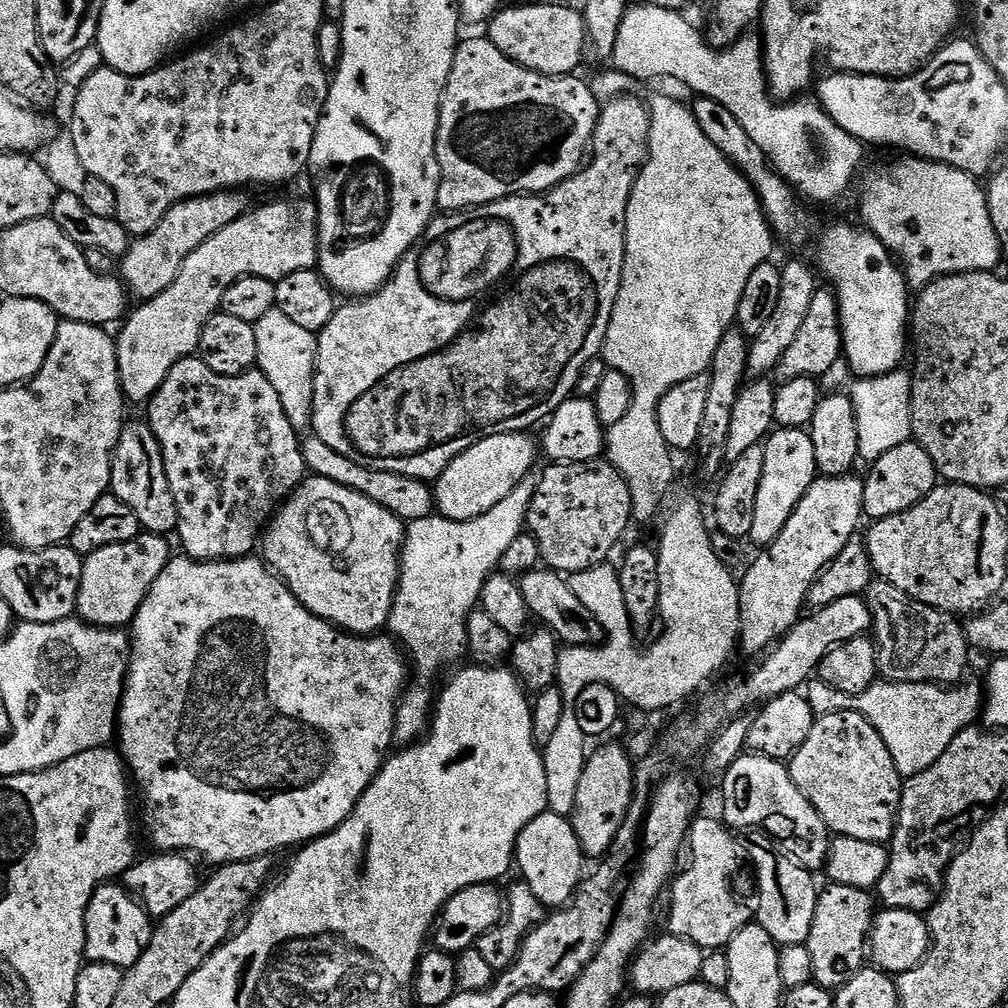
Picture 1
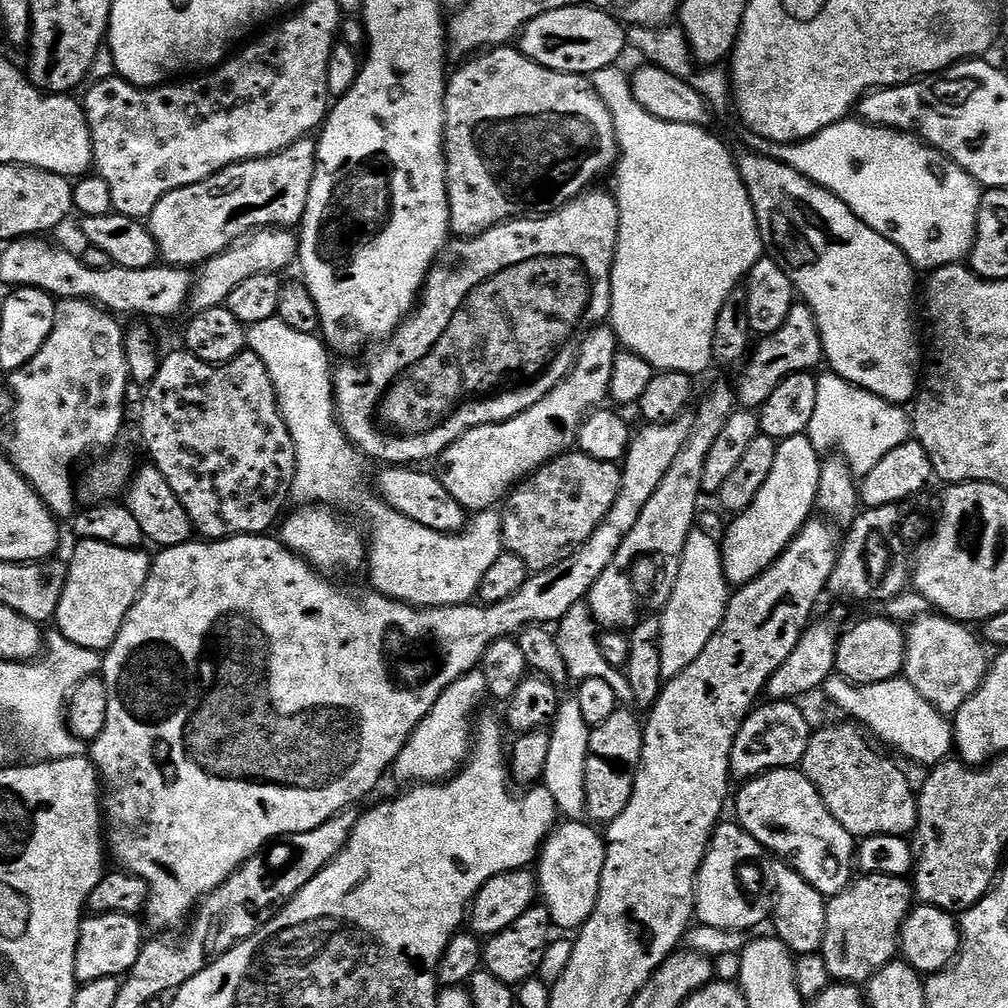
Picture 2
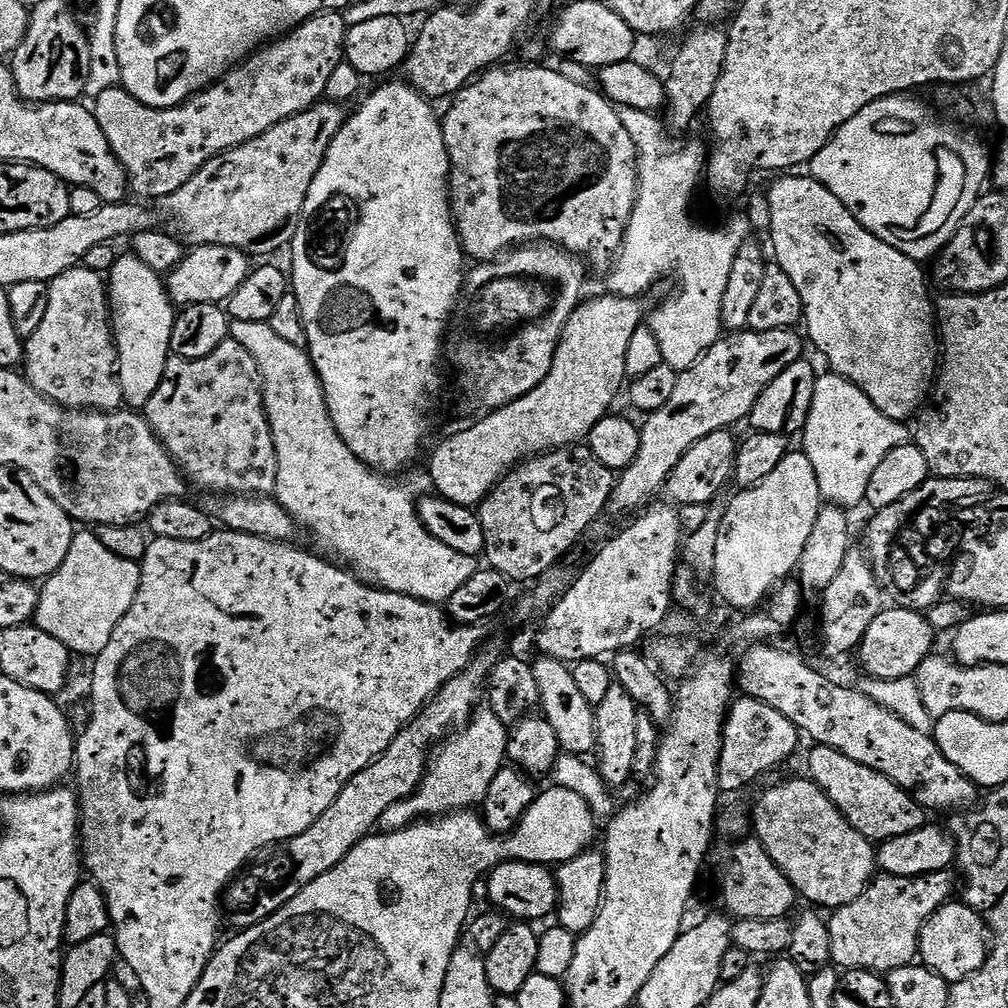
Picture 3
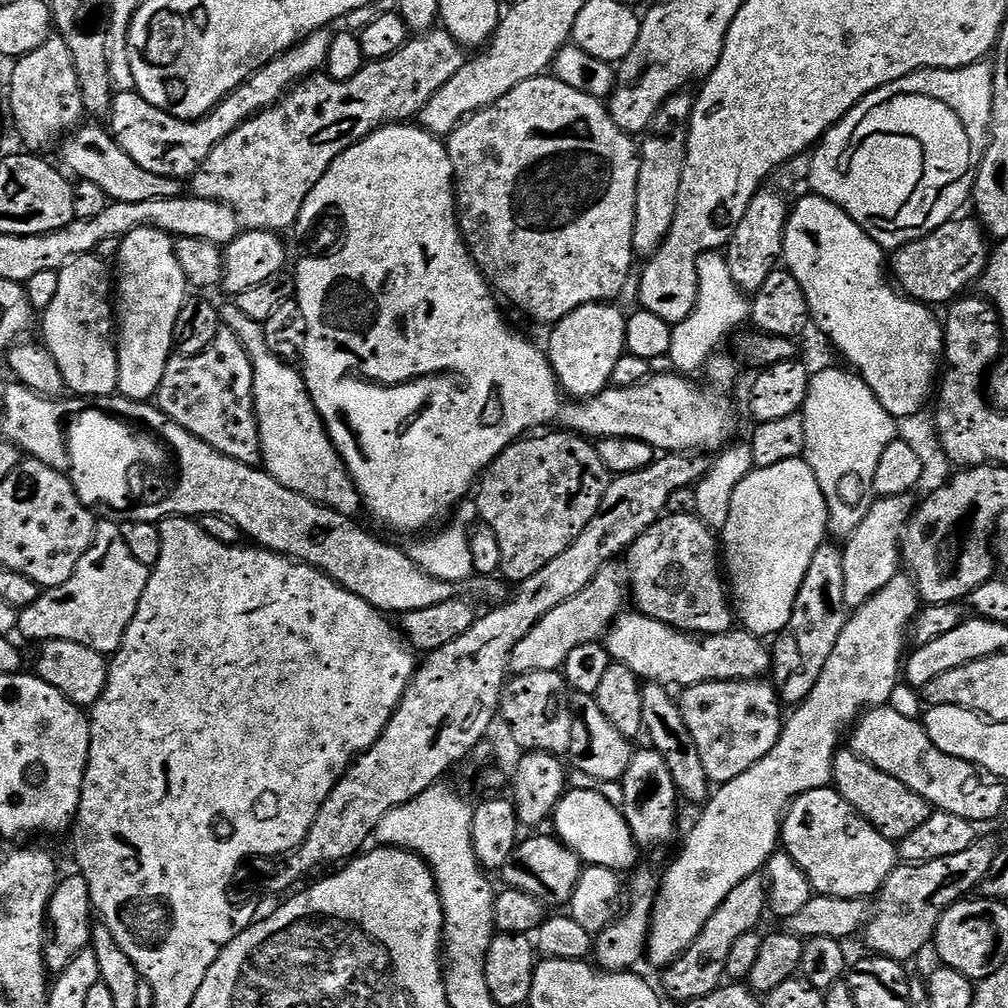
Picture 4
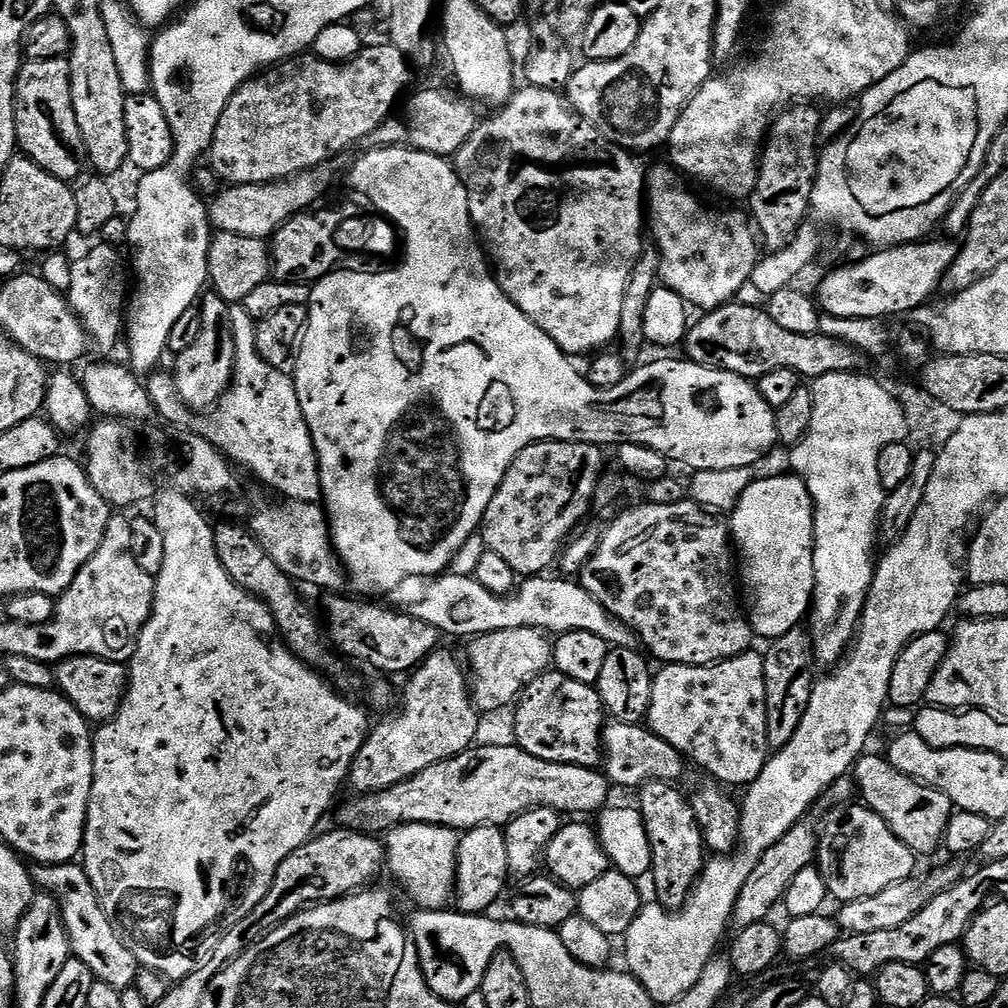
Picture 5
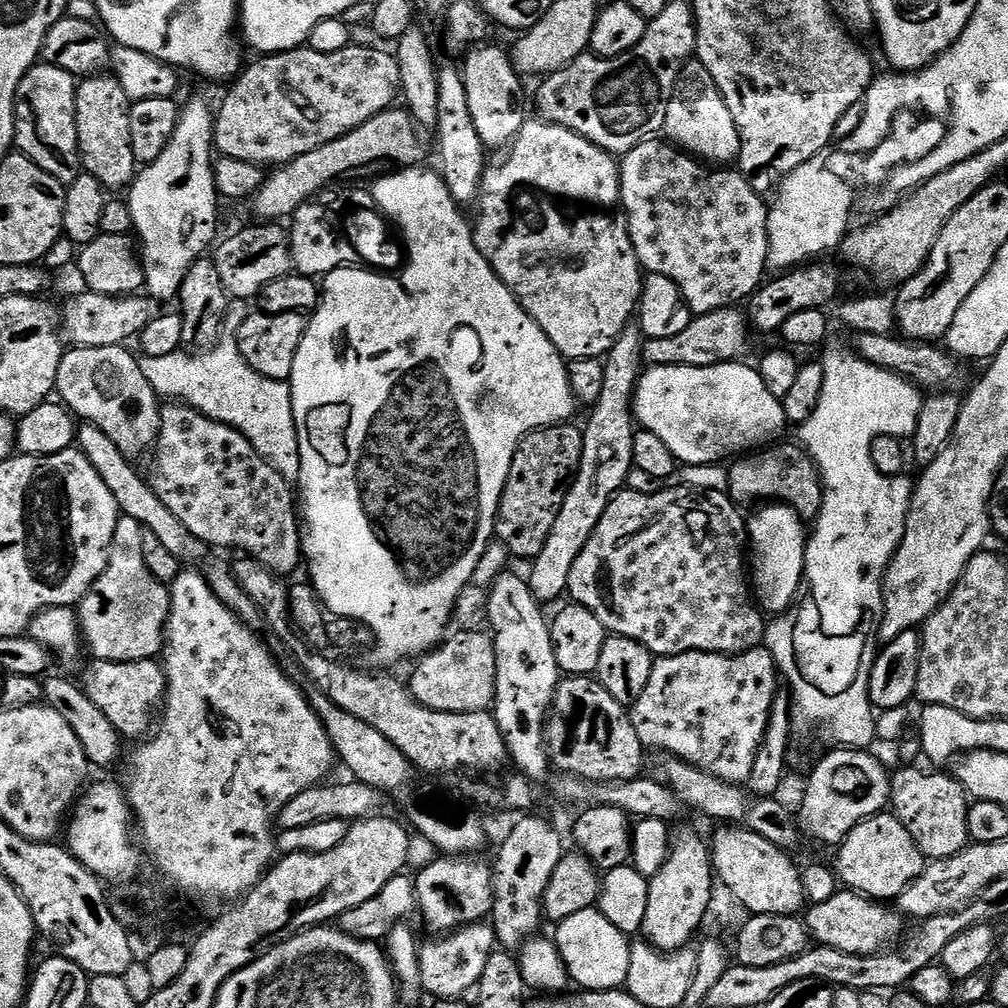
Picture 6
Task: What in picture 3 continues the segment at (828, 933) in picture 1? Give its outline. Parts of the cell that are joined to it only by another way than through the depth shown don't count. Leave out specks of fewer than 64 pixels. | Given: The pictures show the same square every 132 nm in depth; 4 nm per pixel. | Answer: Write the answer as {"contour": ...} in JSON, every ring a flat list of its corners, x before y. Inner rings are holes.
{"contour":[[938,870,925,876,889,876,880,874,868,885,868,889,854,902,835,909,828,920,830,930,830,952,832,964,840,970,866,970,887,974,905,968,917,959,920,951,920,931,922,926,938,909,949,903,958,892,958,876,952,870]]}

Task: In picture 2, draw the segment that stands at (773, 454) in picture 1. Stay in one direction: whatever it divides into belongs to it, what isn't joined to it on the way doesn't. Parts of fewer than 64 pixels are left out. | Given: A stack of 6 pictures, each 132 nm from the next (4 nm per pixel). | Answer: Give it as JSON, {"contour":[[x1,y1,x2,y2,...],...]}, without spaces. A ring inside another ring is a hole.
{"contour":[[807,435,791,436,777,443,774,467,770,469,762,490,758,490,758,498,733,519,736,520,733,524,731,521,725,527,722,555,724,577,729,585,749,584,761,576,804,529,816,508,821,459,821,453,808,441]]}

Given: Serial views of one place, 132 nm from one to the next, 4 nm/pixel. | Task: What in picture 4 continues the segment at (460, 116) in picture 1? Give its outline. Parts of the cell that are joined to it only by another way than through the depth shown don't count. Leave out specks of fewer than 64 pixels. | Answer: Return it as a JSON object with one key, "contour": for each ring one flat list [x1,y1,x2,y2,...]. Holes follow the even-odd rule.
{"contour":[[545,74,533,80,522,82,518,86,514,86,514,90,510,90,510,94,506,94,506,98,498,98,498,102,494,102,489,108,483,108,480,112,469,116,463,124,459,124,459,126,453,130,451,136,447,137,446,147,454,173,456,210,460,217,460,233,464,236,464,243,468,251,472,254,472,261,480,268,485,280,488,281,489,285,491,285,501,297,504,295,506,299,513,300,514,303,524,307,538,323,555,326,559,320,566,318,566,314,578,310,582,306,615,301,617,299,615,296,627,286,628,275,632,272,632,259,634,259,634,253,632,251,632,243,634,242,634,218,636,217,634,214,634,202,638,194,638,166,640,165,640,150,637,141,634,142,632,140,635,139,616,125,614,118,609,114,607,107,605,107,601,101,594,99,593,96,586,94,582,90,574,90,574,86,566,86,566,82,557,80,555,75,552,74]]}

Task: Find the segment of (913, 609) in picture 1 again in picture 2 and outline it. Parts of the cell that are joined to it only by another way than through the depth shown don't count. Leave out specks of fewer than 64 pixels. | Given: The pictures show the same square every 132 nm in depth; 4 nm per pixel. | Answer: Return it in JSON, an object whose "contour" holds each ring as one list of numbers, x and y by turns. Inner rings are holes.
{"contour":[[939,614,919,616,907,625,903,679,908,680,910,686,914,686,914,690,918,690,918,694,922,694,922,698,926,698,926,702,930,702,939,712,956,713,980,689,980,683,988,673,990,656,984,653,985,645,982,643,981,637,977,633,976,637,972,632,975,631,969,625,957,624,955,620]]}

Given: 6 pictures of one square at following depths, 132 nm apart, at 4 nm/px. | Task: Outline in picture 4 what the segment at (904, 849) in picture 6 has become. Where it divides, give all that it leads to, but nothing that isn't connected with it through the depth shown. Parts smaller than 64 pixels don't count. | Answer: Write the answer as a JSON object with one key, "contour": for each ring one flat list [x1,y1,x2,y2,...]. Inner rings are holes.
{"contour":[[835,787,796,797,784,814,782,848,807,874,813,893,834,898,872,898,898,863,898,848,868,819,854,810]]}

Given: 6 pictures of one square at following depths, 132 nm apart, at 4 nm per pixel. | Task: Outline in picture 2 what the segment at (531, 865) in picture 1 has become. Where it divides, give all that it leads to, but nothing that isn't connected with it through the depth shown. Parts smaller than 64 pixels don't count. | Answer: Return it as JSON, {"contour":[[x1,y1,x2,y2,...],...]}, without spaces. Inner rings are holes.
{"contour":[[588,822,557,823,540,849,538,863,534,868,538,896,557,929,579,930,590,918,590,914,594,914,602,882,602,866,606,862,608,849,605,837,601,833,599,836,595,830]]}

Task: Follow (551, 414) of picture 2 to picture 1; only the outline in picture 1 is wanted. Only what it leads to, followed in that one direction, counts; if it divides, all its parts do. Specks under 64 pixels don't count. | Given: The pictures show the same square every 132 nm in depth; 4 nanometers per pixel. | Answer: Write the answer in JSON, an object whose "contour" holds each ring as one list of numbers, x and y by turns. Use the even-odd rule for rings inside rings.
{"contour":[[511,432,510,434,494,434,490,438,482,438,474,446,470,446,434,482,434,504,439,515,448,520,466,522,486,514,486,510,494,510,522,478,533,471,538,456,538,440,528,432]]}

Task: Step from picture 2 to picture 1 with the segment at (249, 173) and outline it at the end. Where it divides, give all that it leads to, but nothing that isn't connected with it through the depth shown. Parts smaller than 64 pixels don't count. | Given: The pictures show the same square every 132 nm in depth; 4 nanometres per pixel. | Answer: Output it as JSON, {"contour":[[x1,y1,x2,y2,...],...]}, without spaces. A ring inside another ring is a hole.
{"contour":[[229,190,226,192,211,192,209,196,192,196,189,200,175,204,158,224,145,236,137,236,129,243,128,253,118,264,118,272,122,283,137,301,154,299,174,278,178,278,178,270,182,270,182,262,206,242,206,238,214,238,218,230,230,226,245,212,249,211,249,193,244,190]]}

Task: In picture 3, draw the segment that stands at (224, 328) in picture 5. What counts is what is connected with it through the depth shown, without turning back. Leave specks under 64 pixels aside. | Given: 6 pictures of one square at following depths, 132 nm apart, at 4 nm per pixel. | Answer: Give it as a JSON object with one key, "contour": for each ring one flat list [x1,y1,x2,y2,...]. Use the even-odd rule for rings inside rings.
{"contour":[[228,339,214,350,214,354,206,354,206,358,197,360,187,360,181,356,172,356,168,361,162,382,158,390,154,390,154,398,143,408,142,415,152,431,156,433,158,439,164,444,165,450,172,455,172,460,179,466,180,471,184,473,189,481,192,480,204,492,228,492,232,496,262,496,271,497,276,490,276,479,278,478,278,454,274,448,274,438,272,437,272,427,268,421,268,415,264,409,264,379,260,373,258,362,254,362,254,354,242,346,242,342]]}

